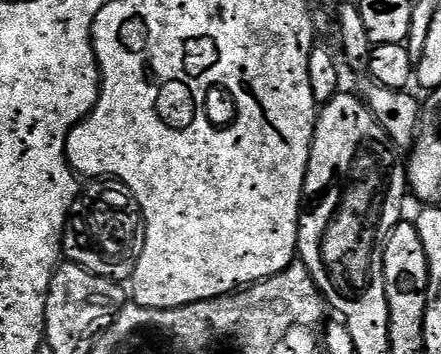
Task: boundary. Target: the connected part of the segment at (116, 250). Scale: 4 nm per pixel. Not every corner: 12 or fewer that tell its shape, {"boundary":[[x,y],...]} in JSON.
{"boundary":[[92,181],[64,226],[62,255],[131,280],[144,217],[123,183]]}

